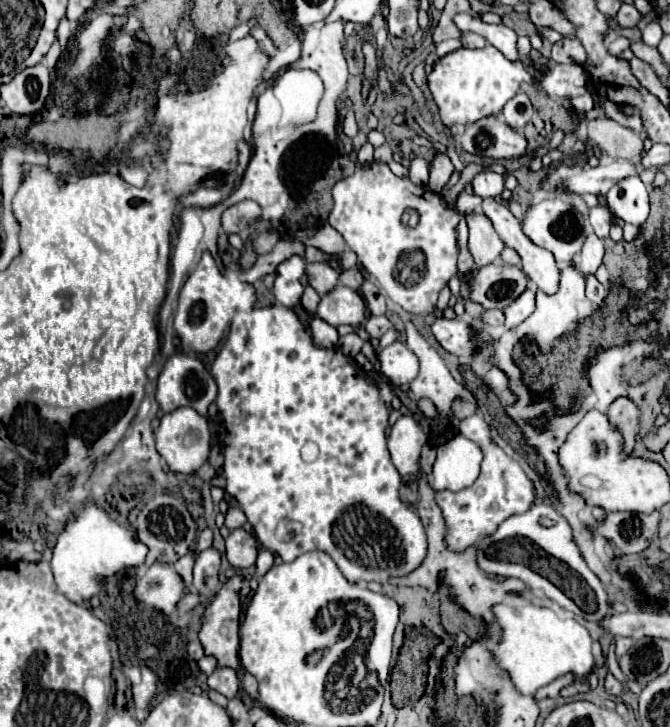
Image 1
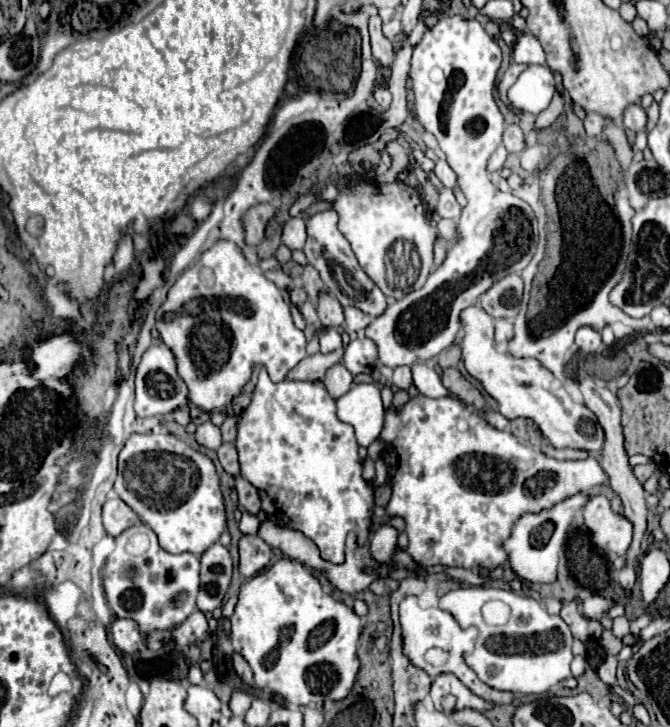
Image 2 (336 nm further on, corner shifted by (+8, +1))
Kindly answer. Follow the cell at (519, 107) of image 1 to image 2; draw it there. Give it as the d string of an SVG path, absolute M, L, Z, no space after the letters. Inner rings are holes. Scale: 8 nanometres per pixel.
M508 124L504 130L504 146L512 154L520 154L524 150L524 134L518 124Z

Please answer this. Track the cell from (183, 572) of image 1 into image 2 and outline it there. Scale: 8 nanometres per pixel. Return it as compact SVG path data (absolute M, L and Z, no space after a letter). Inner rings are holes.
M132 434L118 458L118 478L114 482L114 490L156 532L160 546L172 554L192 552L200 556L206 548L218 542L222 530L226 528L220 482L218 482L218 474L214 470L212 460L200 454L198 450L186 446L176 436Z

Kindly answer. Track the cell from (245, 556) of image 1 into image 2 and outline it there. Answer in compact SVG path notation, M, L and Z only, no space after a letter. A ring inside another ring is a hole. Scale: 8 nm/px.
M242 536L238 542L238 552L240 552L240 574L244 578L252 578L258 572L262 572L270 558L272 558L272 548L260 540L260 536Z

